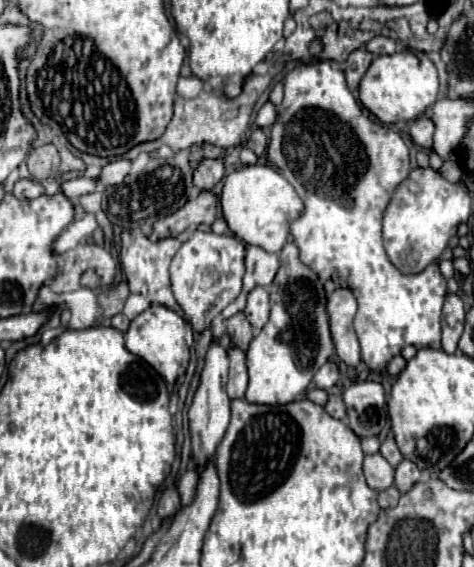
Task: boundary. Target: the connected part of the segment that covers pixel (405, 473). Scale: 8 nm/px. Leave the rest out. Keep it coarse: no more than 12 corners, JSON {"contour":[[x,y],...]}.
{"contour":[[402,459],[396,467],[394,485],[406,493],[418,479],[420,469]]}

